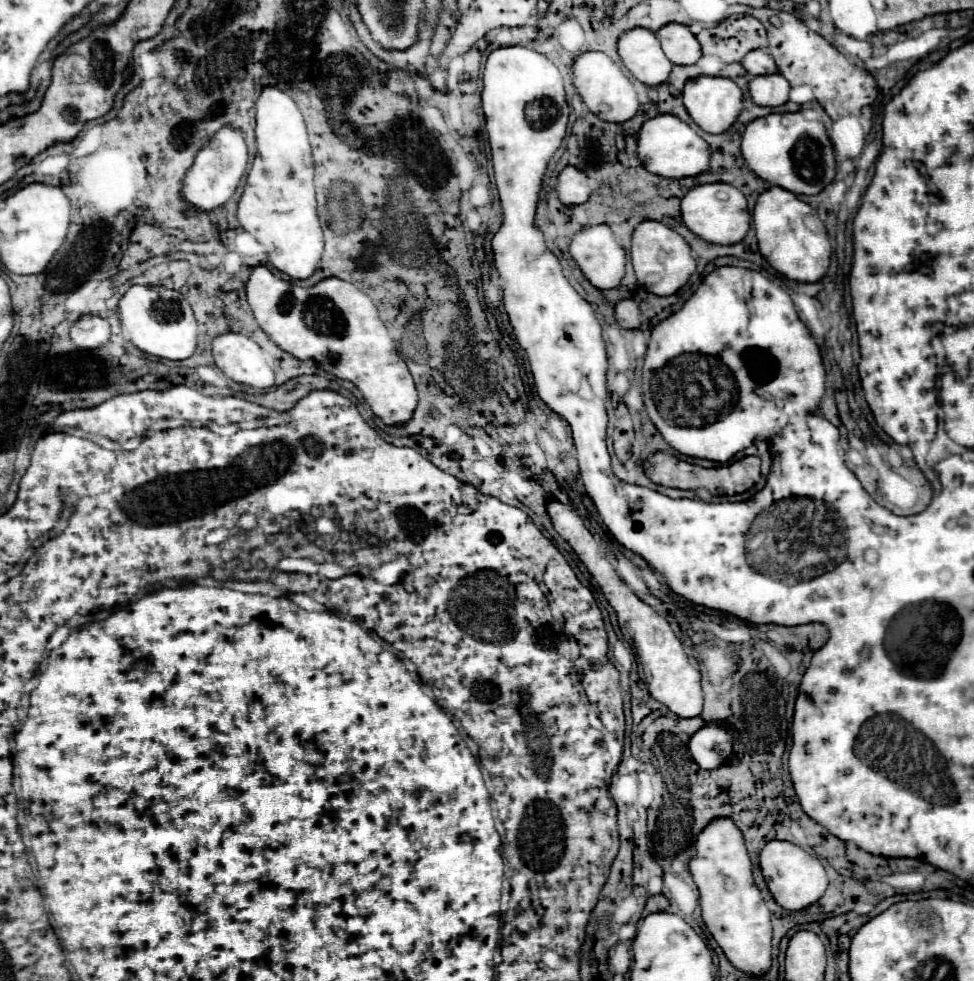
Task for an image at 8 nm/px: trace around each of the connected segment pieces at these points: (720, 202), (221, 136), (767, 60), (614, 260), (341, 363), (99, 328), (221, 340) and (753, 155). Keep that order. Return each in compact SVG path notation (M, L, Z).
M708 183L692 187L680 205L684 225L698 237L716 245L732 245L744 239L750 229L750 213L746 197L728 183Z
M224 125L220 131L214 133L214 137L206 143L206 147L196 155L194 165L184 177L184 195L186 199L204 211L216 209L224 205L236 191L240 177L244 175L248 165L248 147L244 141L244 133L236 127Z
M764 49L750 51L740 63L750 75L768 75L768 73L776 73L778 71L772 55L768 51L764 51Z
M596 225L596 227L586 227L578 231L570 243L570 257L574 263L580 267L584 277L600 291L614 289L620 285L620 279L624 277L624 265L626 265L626 251L622 245L616 241L612 229L608 225Z
M254 267L250 277L246 283L248 305L270 341L300 361L312 359L322 371L352 381L386 425L406 425L412 419L418 405L414 379L366 293L336 277L304 289L278 279L268 267Z
M84 315L84 317L80 317L72 325L70 339L80 349L96 349L96 347L108 343L108 339L110 339L110 325L102 317Z
M226 333L212 341L212 355L218 369L232 381L266 389L274 385L274 371L266 361L264 351L246 335Z
M800 111L770 113L748 123L742 135L742 157L760 179L796 195L816 195L836 175L834 149L822 121L806 119Z

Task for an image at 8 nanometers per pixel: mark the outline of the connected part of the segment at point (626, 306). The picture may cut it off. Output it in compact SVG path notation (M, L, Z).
M624 299L616 305L616 323L624 329L636 329L640 325L640 309L632 299Z

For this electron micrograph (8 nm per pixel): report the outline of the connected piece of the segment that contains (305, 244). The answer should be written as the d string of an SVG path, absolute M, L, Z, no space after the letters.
M264 87L256 101L256 147L258 153L238 201L238 221L264 245L268 261L278 271L292 279L308 279L324 253L314 197L314 159L300 109L276 87Z

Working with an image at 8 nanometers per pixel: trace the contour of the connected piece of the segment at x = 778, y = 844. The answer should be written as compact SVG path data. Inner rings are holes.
M770 841L762 851L760 851L760 869L762 877L774 897L774 901L784 907L786 911L802 911L810 905L814 905L826 891L828 879L822 863L818 857L806 853L794 843L788 841Z

